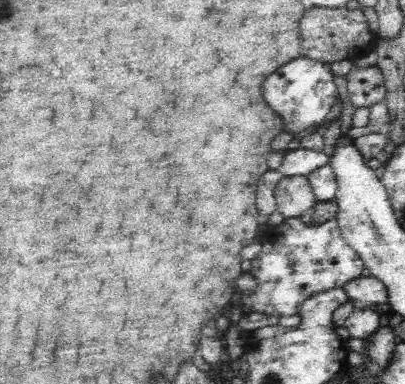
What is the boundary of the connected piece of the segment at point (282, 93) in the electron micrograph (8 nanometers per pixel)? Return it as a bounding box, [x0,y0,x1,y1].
[262,56,337,133]

